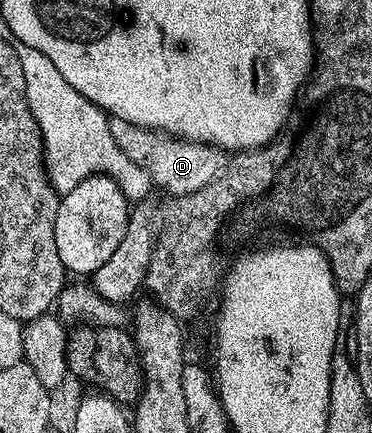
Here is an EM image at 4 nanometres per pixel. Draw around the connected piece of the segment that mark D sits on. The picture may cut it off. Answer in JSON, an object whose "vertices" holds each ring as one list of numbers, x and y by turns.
{"vertices":[[109,117,110,134,126,152,138,168,150,176,153,187,169,190,169,195,179,196,198,192,198,188,206,188,222,173,226,166,226,158,215,146,207,146,205,142,191,142,185,138,174,138,171,134,162,134,159,130,147,130,141,126,130,124,121,118]]}

